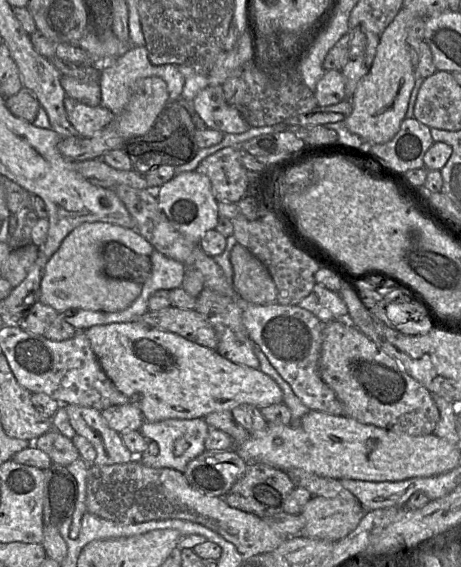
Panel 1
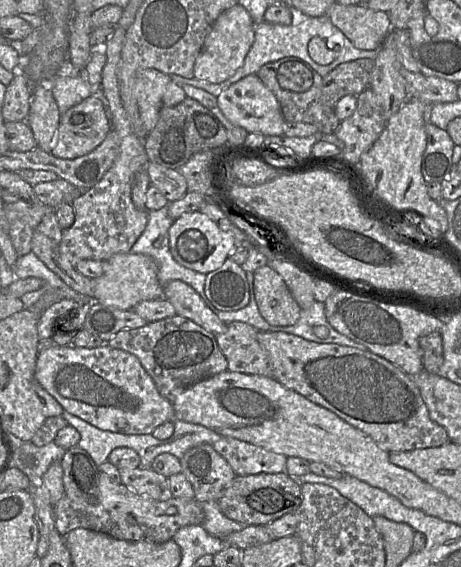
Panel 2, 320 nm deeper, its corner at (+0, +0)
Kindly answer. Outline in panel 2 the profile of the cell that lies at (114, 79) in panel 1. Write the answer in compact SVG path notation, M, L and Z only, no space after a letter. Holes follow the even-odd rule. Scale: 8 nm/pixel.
M294 13L294 19L290 25L281 25L269 23L266 21L260 22L256 25L255 29L255 39L253 45L251 46L244 64L237 72L222 83L213 84L204 80L198 80L194 78L184 78L182 76L172 74L171 79L177 84L188 84L196 88L203 89L208 93L218 97L224 90L229 88L232 84L243 79L244 77L257 74L262 66L267 63L278 61L286 57L296 57L300 60L306 62L311 66L321 77L325 77L329 72L331 72L338 65L350 62L353 60L361 58L369 58L375 60L379 50L364 50L356 48L352 42L345 36L345 34L339 30L330 20L327 15L312 17L305 14ZM313 37L320 37L323 40L332 39L336 44L340 46L339 52L337 52L336 58L328 65L320 65L316 63L309 55L307 46L309 41Z

